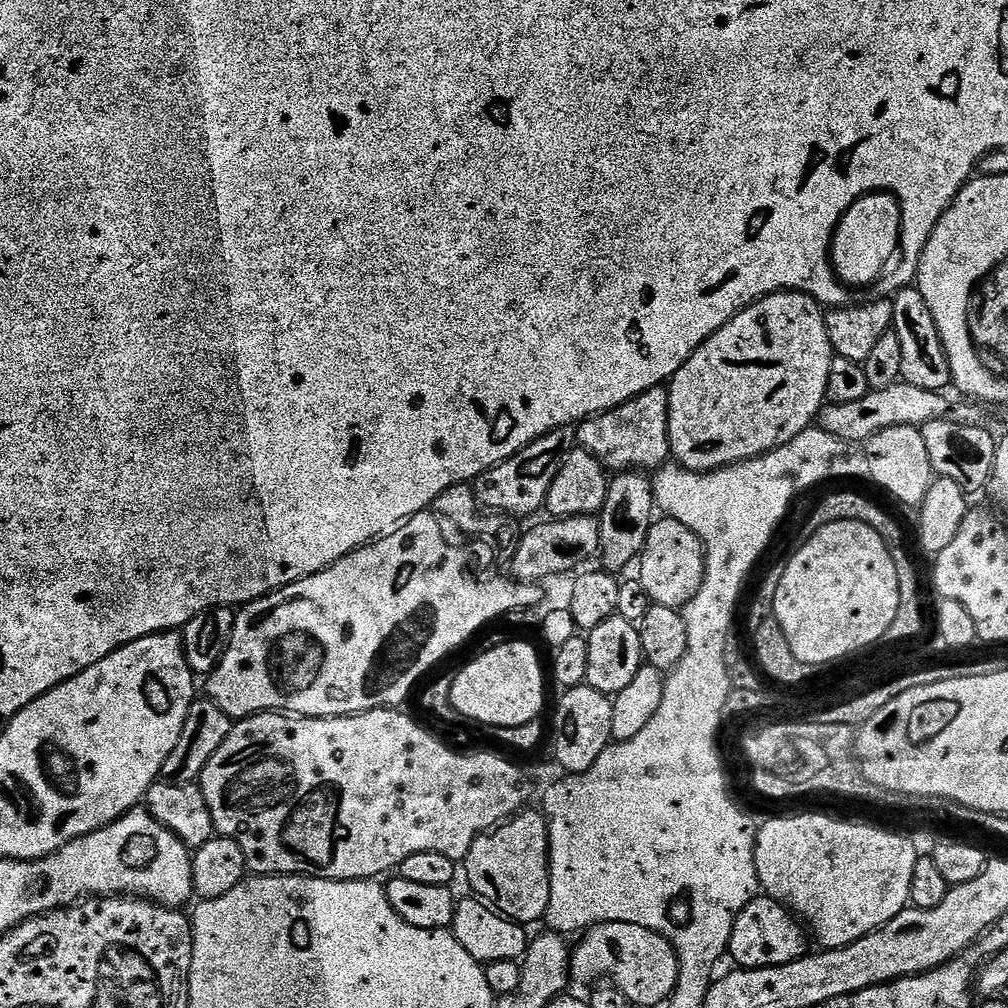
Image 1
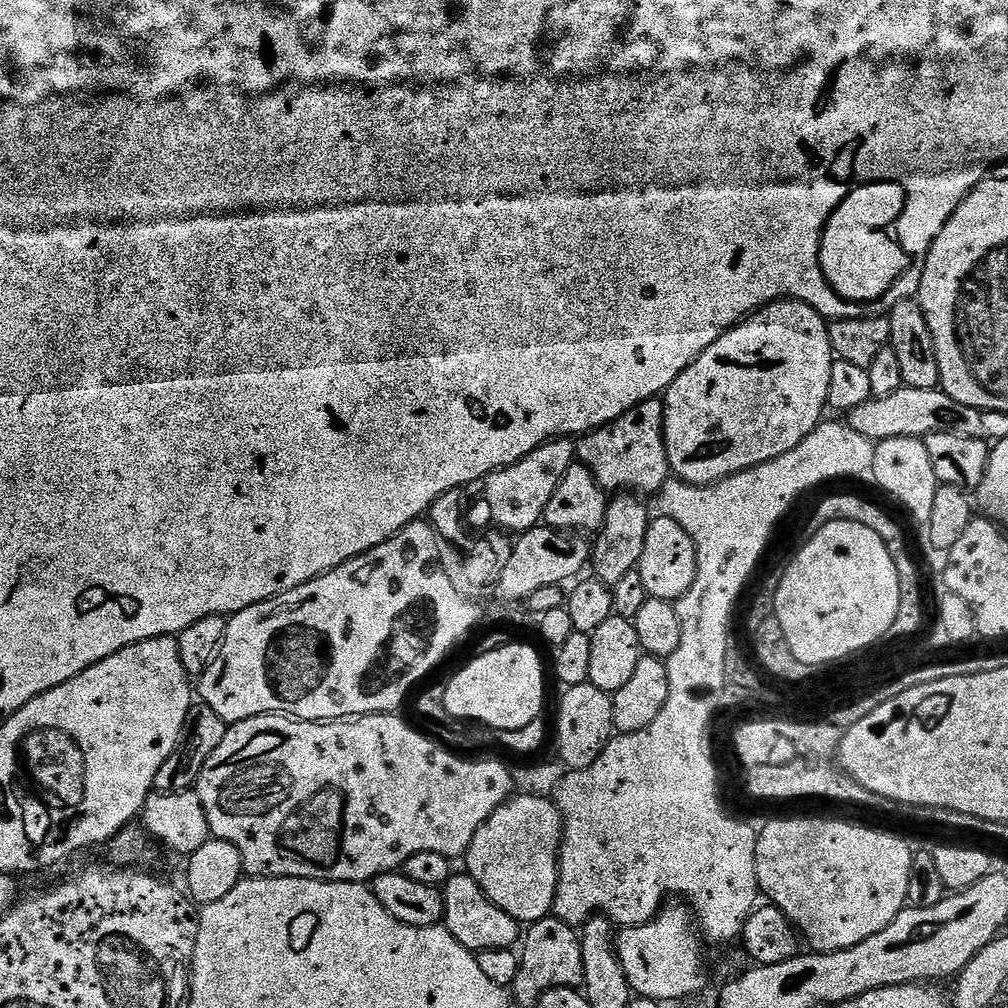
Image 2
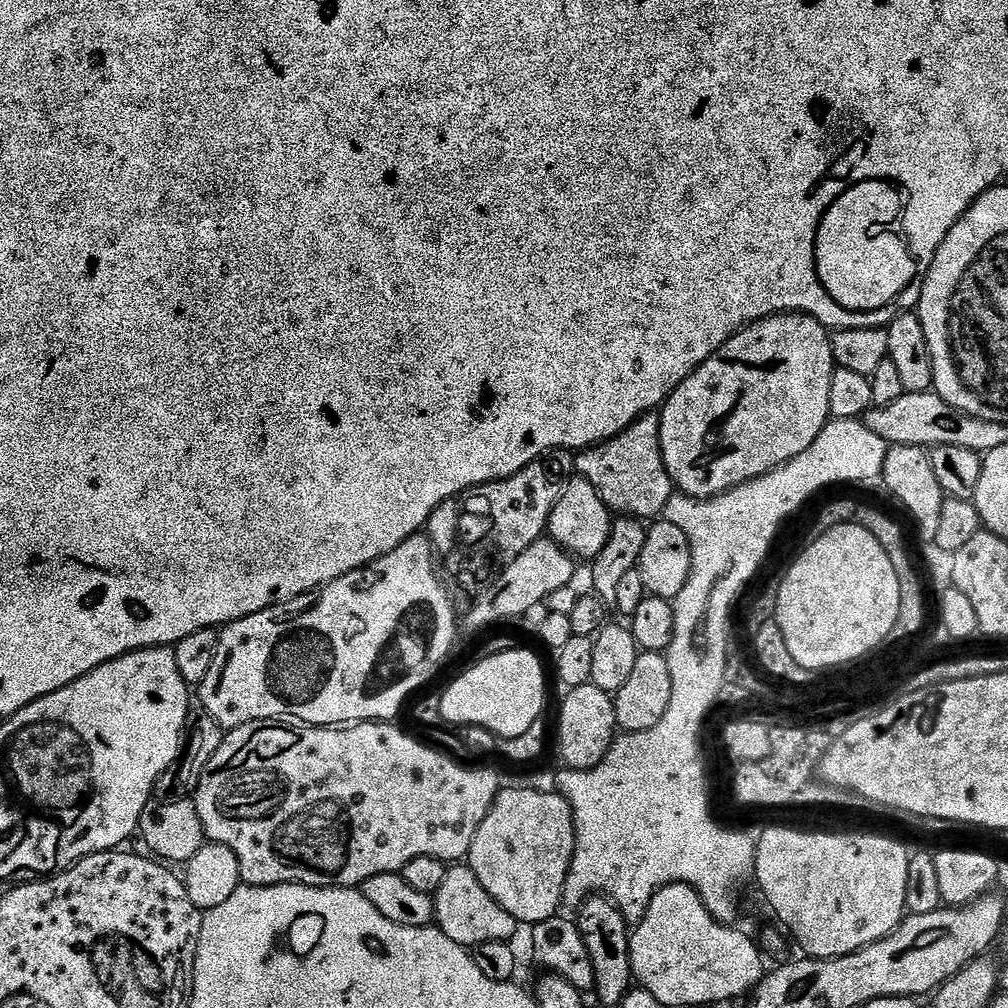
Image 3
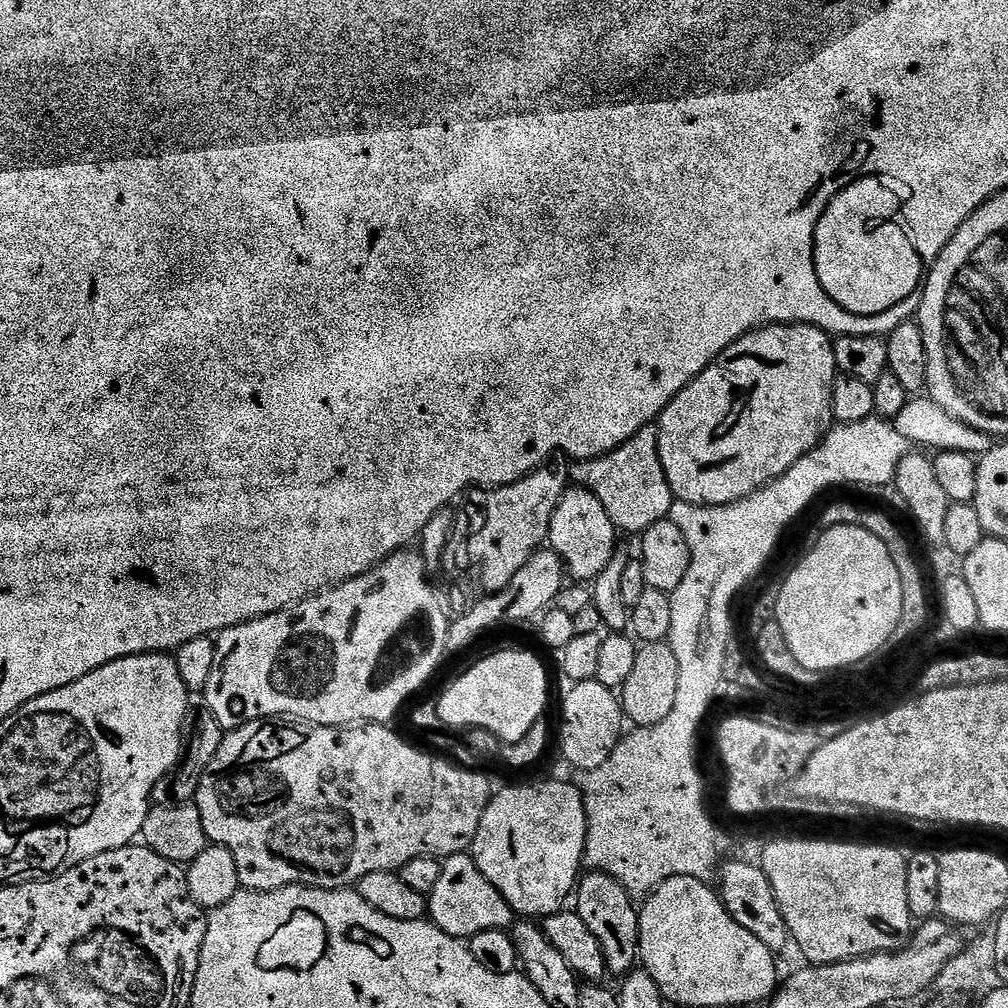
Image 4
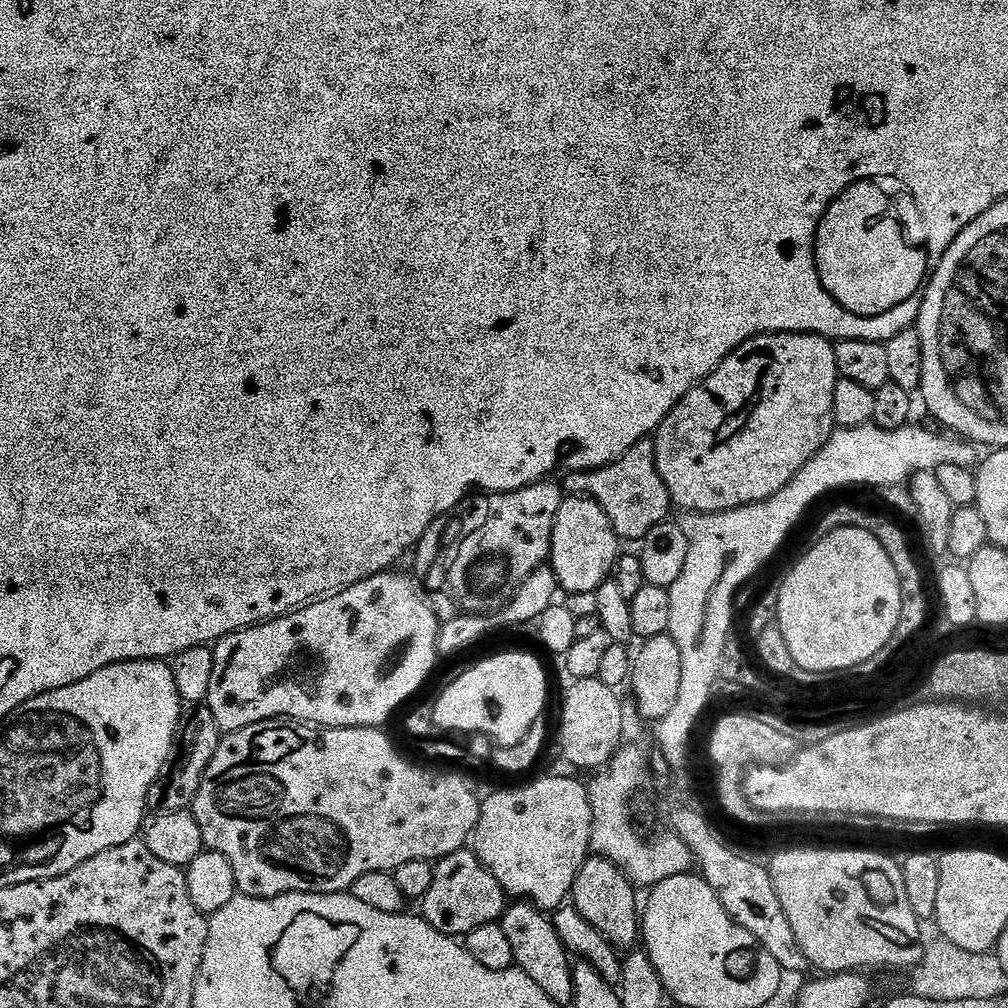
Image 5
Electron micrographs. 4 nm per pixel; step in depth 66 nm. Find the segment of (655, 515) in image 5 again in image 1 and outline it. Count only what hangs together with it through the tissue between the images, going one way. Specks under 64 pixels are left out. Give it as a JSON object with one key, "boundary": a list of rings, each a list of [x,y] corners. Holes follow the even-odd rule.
{"boundary":[[[661,386],[651,388],[638,398],[630,398],[622,406],[601,416],[588,416],[575,425],[576,443],[583,451],[589,452],[609,473],[642,472],[655,473],[657,468],[669,463],[672,447],[668,431],[670,430],[670,402],[668,389]]]}

